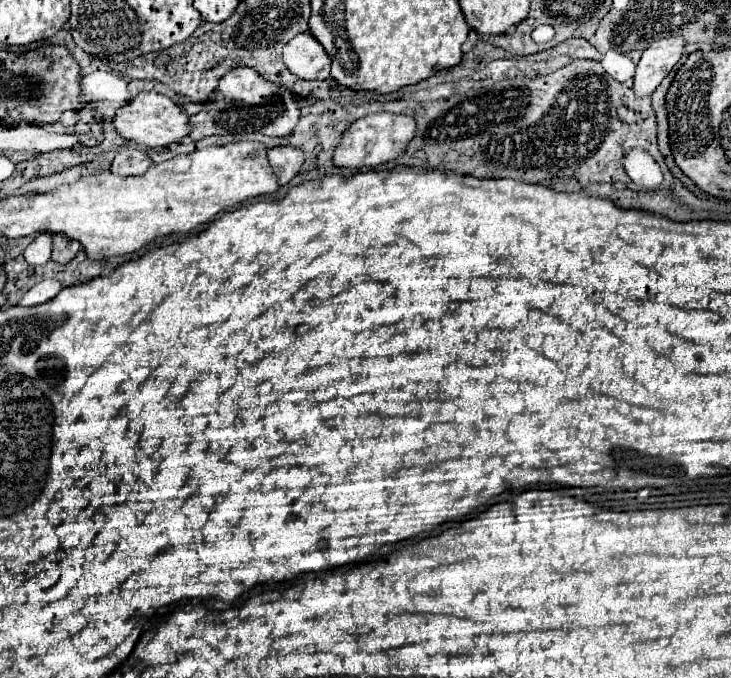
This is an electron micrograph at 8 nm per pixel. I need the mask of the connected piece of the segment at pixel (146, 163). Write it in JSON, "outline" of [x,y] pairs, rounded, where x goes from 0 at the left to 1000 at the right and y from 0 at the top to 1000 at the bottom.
{"outline":[[[176,215],[157,230],[157,236],[152,242],[152,254],[163,257],[163,260],[185,260],[185,257],[198,257],[207,242],[209,242],[209,236],[201,227],[201,221]]]}

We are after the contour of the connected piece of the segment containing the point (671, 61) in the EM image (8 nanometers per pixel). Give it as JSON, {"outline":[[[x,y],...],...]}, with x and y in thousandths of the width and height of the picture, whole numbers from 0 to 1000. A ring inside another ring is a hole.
{"outline":[[[910,56],[893,62],[877,83],[871,106],[866,115],[866,136],[871,145],[891,142],[904,118],[932,91],[934,86],[934,56]]]}

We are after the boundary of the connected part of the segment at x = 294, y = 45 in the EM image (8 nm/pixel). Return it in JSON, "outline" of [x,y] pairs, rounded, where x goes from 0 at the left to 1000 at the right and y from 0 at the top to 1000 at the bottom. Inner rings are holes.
{"outline":[[[415,47],[390,65],[387,88],[390,97],[412,118],[450,115],[453,86],[423,47]]]}

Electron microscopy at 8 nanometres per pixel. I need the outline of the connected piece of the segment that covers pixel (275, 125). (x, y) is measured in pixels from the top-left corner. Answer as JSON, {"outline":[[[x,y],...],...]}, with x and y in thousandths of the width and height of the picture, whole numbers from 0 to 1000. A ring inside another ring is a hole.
{"outline":[[[338,97],[316,100],[316,106],[300,115],[294,136],[278,153],[275,165],[259,171],[261,195],[256,201],[264,209],[272,209],[275,204],[289,198],[354,195],[363,201],[393,201],[409,180],[415,153],[417,150],[412,142],[406,142],[395,130],[387,130],[384,124],[371,124],[368,118],[360,118],[357,112],[352,112],[346,100]]]}

